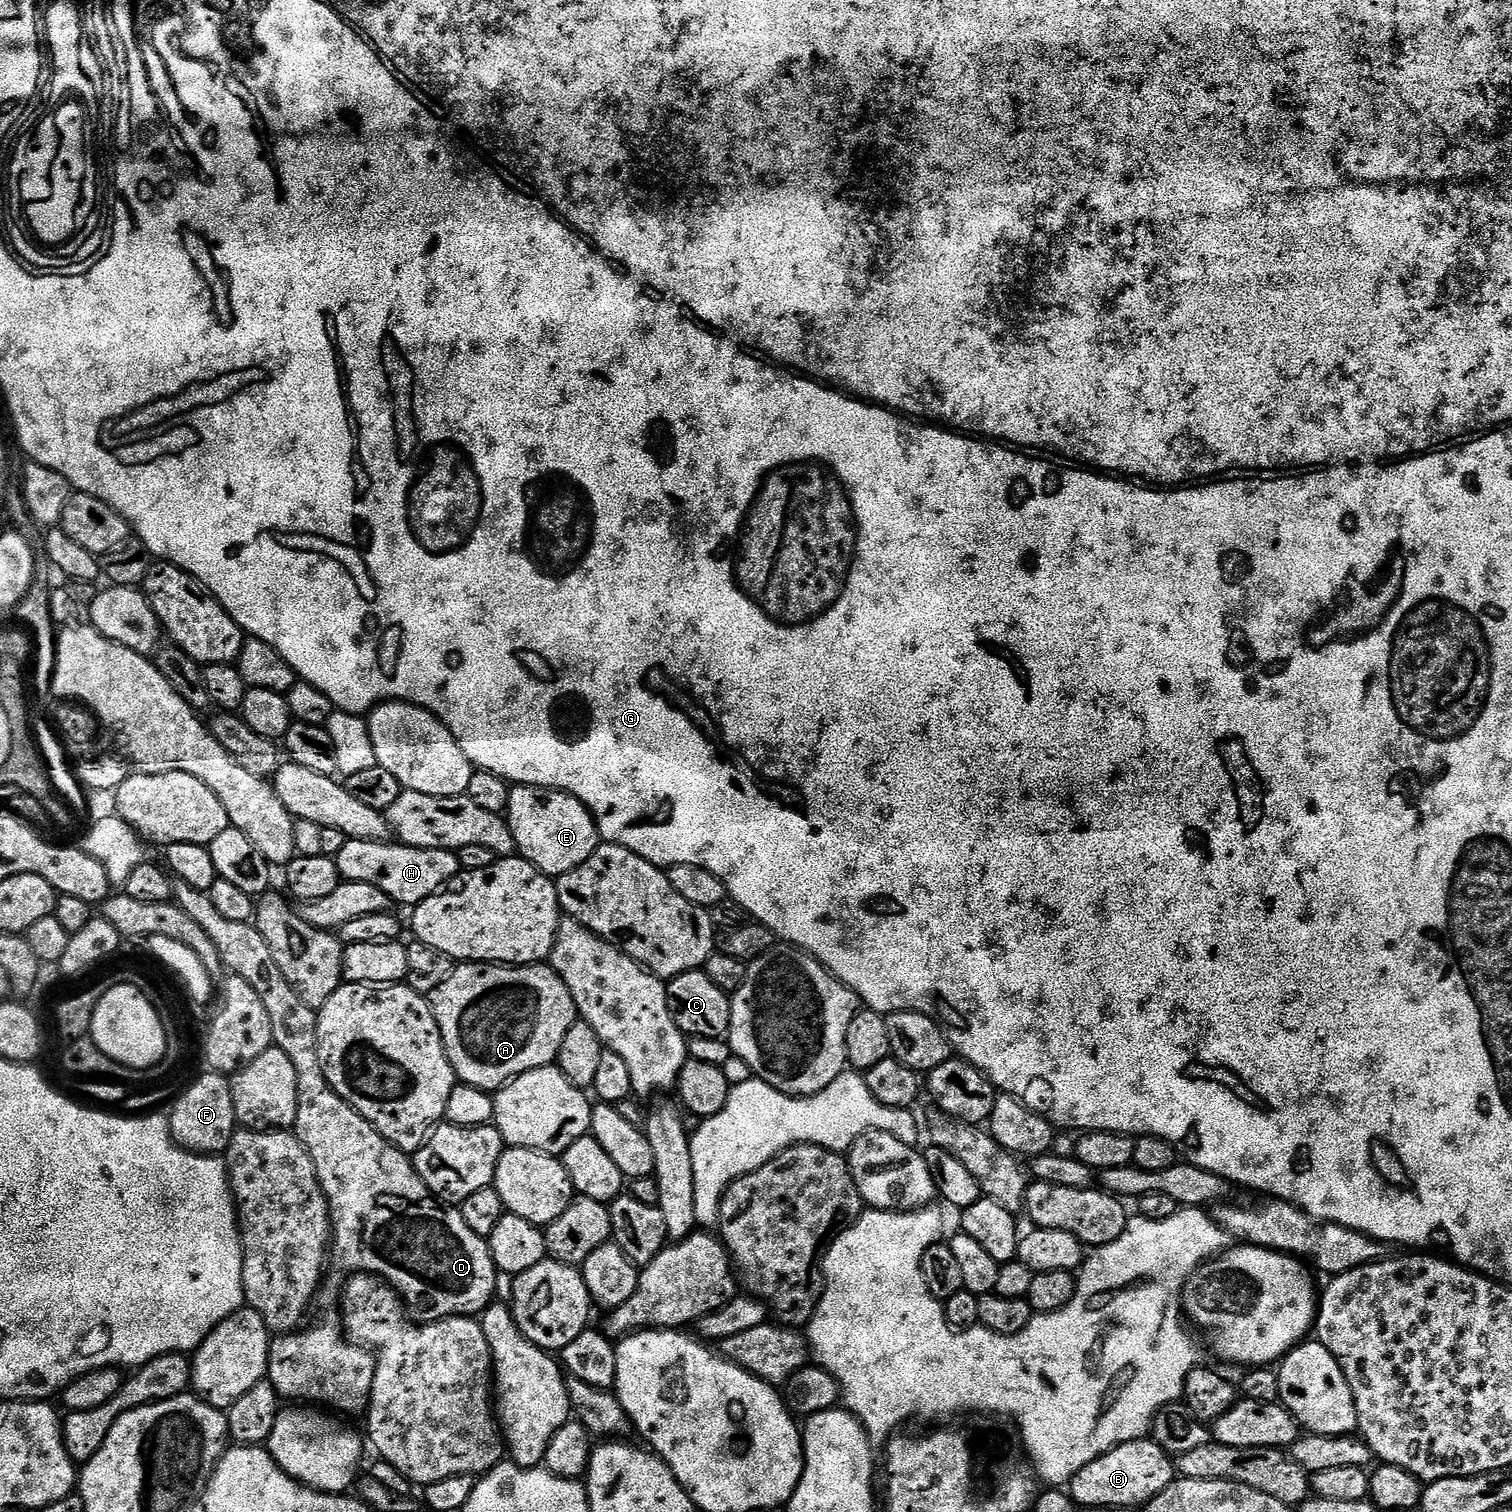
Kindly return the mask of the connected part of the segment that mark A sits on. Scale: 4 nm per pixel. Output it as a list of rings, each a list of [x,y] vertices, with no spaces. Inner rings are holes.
[[[483,962],[457,963],[453,967],[450,978],[446,978],[446,982],[442,982],[442,986],[438,986],[438,990],[434,990],[430,994],[430,1003],[434,1018],[438,1022],[438,1030],[448,1055],[448,1061],[456,1072],[457,1081],[462,1084],[469,1084],[472,1088],[480,1088],[489,1094],[495,1093],[505,1084],[512,1083],[520,1076],[528,1075],[529,1072],[539,1072],[542,1068],[555,1065],[556,1056],[560,1053],[560,1047],[562,1046],[562,1038],[566,1038],[566,1032],[570,1030],[570,1026],[574,1026],[578,1022],[576,1003],[566,986],[566,982],[562,982],[562,978],[557,972],[544,962],[523,966],[489,966]]]

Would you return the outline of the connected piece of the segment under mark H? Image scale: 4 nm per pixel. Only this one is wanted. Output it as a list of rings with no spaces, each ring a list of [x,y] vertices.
[[[347,839],[341,852],[335,856],[341,877],[348,882],[362,882],[378,886],[389,901],[407,906],[420,904],[436,895],[460,875],[460,857],[450,848],[414,848],[410,844],[382,840]]]

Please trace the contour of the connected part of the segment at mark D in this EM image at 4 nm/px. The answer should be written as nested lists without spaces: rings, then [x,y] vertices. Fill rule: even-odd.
[[[181,880],[175,881],[174,900],[181,910],[194,918],[194,922],[198,922],[198,926],[202,926],[202,930],[206,930],[210,942],[216,947],[219,963],[224,963],[231,975],[250,982],[258,998],[262,998],[266,1014],[270,1014],[273,1045],[280,1048],[290,1062],[294,1062],[294,1070],[298,1074],[298,1118],[294,1134],[310,1154],[316,1177],[328,1199],[332,1215],[330,1256],[334,1264],[336,1260],[337,1266],[347,1274],[367,1274],[385,1280],[400,1293],[411,1319],[421,1324],[445,1320],[448,1316],[479,1317],[493,1303],[495,1296],[492,1295],[496,1292],[498,1277],[487,1239],[474,1234],[474,1230],[466,1226],[466,1218],[462,1218],[459,1207],[449,1206],[433,1196],[426,1182],[422,1182],[416,1173],[409,1153],[400,1151],[382,1138],[382,1134],[378,1134],[378,1130],[374,1130],[374,1126],[370,1126],[358,1110],[351,1108],[328,1085],[318,1058],[317,1009],[306,1006],[294,986],[282,978],[282,970],[278,970],[278,962],[274,962],[274,954],[270,954],[270,946],[266,946],[266,938],[262,938],[255,923],[229,922],[227,918],[222,918],[207,892],[194,890]]]

